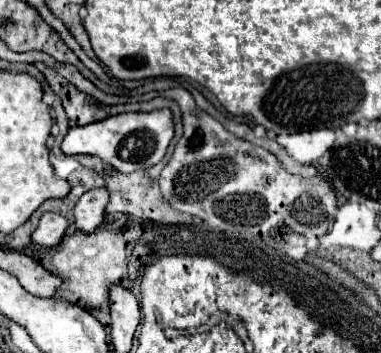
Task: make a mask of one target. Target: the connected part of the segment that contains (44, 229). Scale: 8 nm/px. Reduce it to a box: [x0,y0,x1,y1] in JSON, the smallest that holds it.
[33,213,69,247]

